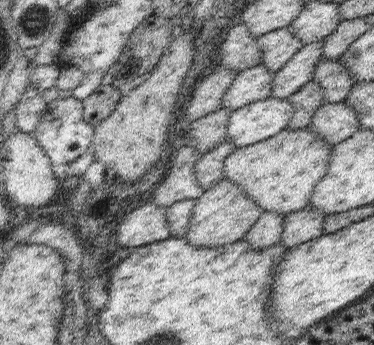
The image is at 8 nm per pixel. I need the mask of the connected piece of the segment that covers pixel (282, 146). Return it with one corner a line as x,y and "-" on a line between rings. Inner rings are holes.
312,126
303,129
289,127
271,139
237,148
227,159
226,178
244,186
265,212
289,215
312,205
317,186
328,175
334,143
325,139

